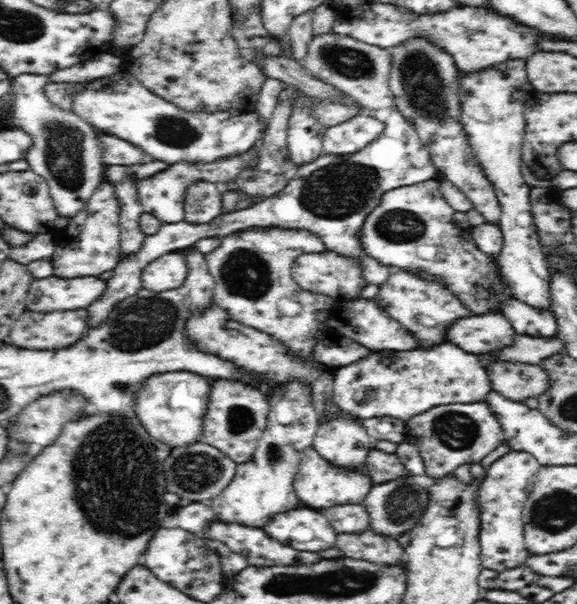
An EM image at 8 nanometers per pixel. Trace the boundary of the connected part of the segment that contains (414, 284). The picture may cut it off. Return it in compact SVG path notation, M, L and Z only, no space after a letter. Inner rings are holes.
M401 268L393 271L387 277L387 281L379 285L375 301L385 309L387 315L397 319L419 341L421 349L445 343L447 337L443 337L443 333L447 333L447 327L453 321L474 315L449 288L437 281L425 281L415 273ZM427 327L437 327L437 329L427 329Z

